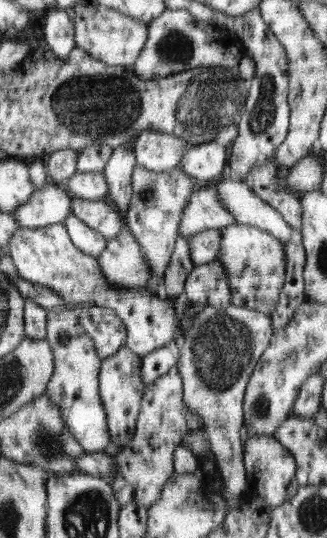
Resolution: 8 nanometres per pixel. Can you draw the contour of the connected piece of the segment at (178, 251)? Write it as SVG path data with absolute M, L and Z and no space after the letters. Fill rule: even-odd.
M178 235L170 261L165 269L165 293L167 299L176 299L184 292L187 276L194 269L191 241Z

